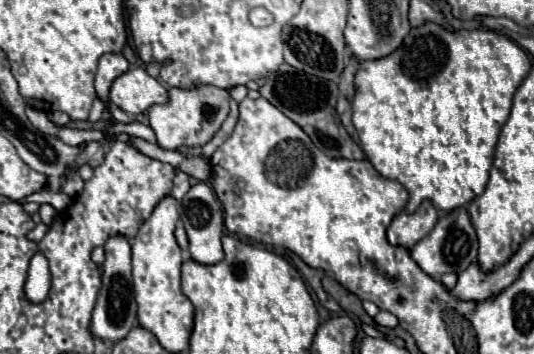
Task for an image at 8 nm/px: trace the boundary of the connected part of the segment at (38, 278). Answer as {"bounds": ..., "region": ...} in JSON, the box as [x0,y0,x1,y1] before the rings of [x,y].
{"bounds":[25,255,51,304],"region":[[[34,255],[29,264],[25,280],[25,296],[29,302],[39,304],[47,298],[51,288],[51,272],[47,259],[43,255]]]}

